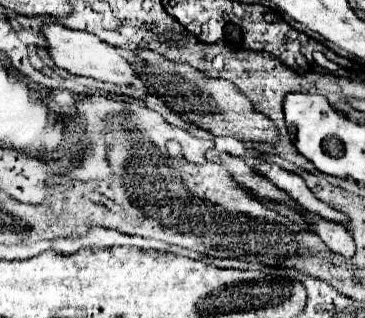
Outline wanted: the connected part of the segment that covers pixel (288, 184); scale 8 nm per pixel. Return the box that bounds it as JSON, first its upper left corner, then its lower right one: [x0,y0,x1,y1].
[255,161,347,223]

